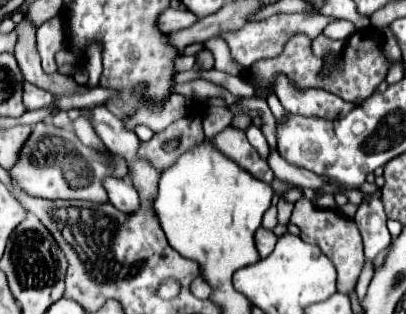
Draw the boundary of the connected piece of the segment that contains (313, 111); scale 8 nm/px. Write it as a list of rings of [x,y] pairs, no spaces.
[[[277,74],[273,92],[277,94],[285,110],[293,114],[303,114],[303,116],[337,120],[355,108],[355,104],[345,102],[327,90],[313,90],[313,88],[301,90],[297,86],[291,86],[291,80],[287,80],[285,74]]]

